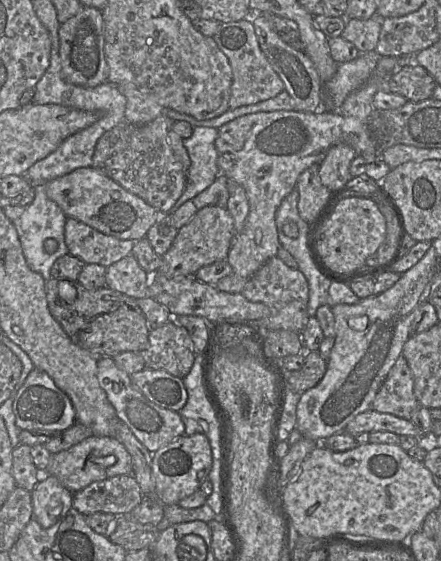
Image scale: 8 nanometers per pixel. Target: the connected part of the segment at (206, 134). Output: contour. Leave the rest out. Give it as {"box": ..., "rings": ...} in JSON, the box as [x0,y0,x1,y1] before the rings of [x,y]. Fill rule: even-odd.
{"box":[168,126,218,214],"rings":[[[196,126],[190,137],[183,138],[182,142],[188,151],[190,166],[186,171],[186,186],[168,213],[173,214],[183,203],[195,198],[218,176],[218,152],[215,147],[217,136],[216,128]]]}

